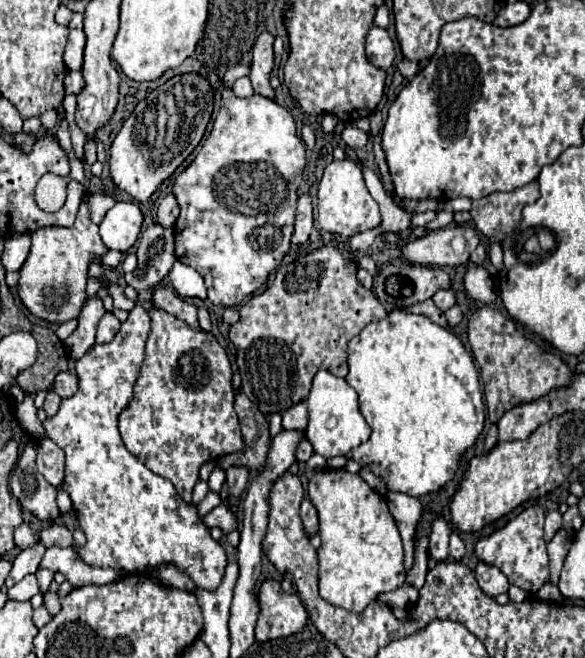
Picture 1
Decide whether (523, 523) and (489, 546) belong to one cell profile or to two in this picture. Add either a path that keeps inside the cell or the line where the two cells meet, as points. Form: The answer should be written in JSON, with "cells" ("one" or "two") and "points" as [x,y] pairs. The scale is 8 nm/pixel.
{"cells":"one","points":[[491,542]]}

